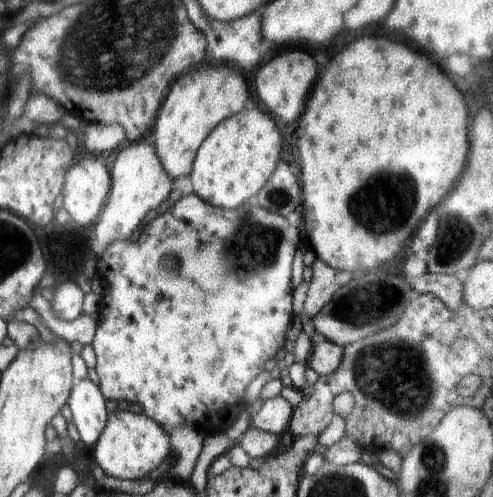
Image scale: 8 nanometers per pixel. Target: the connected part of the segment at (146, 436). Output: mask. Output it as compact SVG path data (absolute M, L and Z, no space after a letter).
M116 409L108 415L106 426L93 446L93 455L95 464L109 477L140 480L172 456L172 450L168 433L152 418Z

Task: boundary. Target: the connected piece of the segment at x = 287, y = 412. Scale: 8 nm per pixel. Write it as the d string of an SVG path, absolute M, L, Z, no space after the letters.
M278 395L267 399L260 410L253 415L251 425L258 430L275 434L281 437L289 429L289 422L293 415L293 408Z

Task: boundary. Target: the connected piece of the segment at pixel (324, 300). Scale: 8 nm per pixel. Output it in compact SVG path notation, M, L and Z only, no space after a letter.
M317 257L311 267L313 277L304 302L304 310L300 314L304 318L316 316L323 306L328 304L336 290L352 280L352 272L333 269Z

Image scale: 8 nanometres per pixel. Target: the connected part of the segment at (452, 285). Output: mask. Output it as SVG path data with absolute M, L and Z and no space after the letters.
M426 271L412 282L417 295L437 296L452 312L458 312L462 300L462 281L455 275L434 274Z

